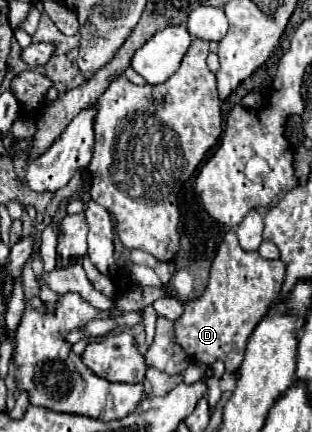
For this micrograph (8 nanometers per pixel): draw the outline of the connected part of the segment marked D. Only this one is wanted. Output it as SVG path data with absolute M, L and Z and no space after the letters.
M227 231L223 243L217 249L217 255L211 265L211 277L205 293L185 303L185 311L175 321L175 337L191 361L201 361L211 365L221 359L227 367L227 373L233 373L241 367L249 335L255 331L257 323L267 315L271 305L281 293L285 279L285 265L269 259L261 259L259 253L247 253L239 247L237 235Z

